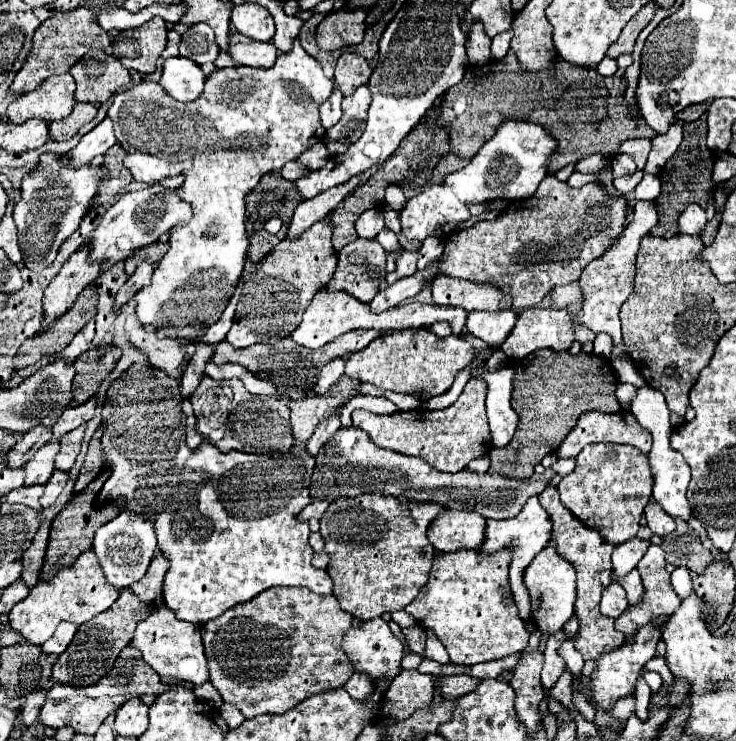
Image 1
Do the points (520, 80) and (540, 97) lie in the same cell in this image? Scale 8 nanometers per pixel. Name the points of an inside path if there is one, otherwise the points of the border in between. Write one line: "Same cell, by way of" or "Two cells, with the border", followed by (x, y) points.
Same cell, by way of (525, 95)

